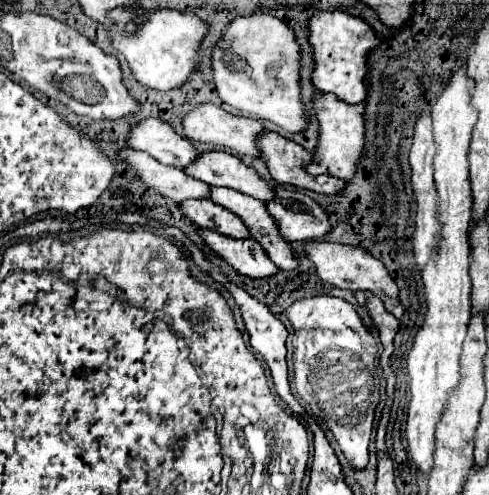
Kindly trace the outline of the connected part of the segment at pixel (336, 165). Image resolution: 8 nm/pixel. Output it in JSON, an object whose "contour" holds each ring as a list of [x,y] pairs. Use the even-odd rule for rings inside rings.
{"contour":[[[316,91],[312,97],[312,107],[316,111],[316,119],[320,123],[320,133],[318,133],[318,141],[316,147],[312,151],[312,163],[308,163],[308,167],[304,167],[310,175],[320,175],[320,173],[328,173],[332,177],[344,179],[348,181],[354,175],[356,169],[356,161],[362,153],[364,147],[364,105],[350,105],[344,101],[338,101],[332,93],[322,93]]]}

